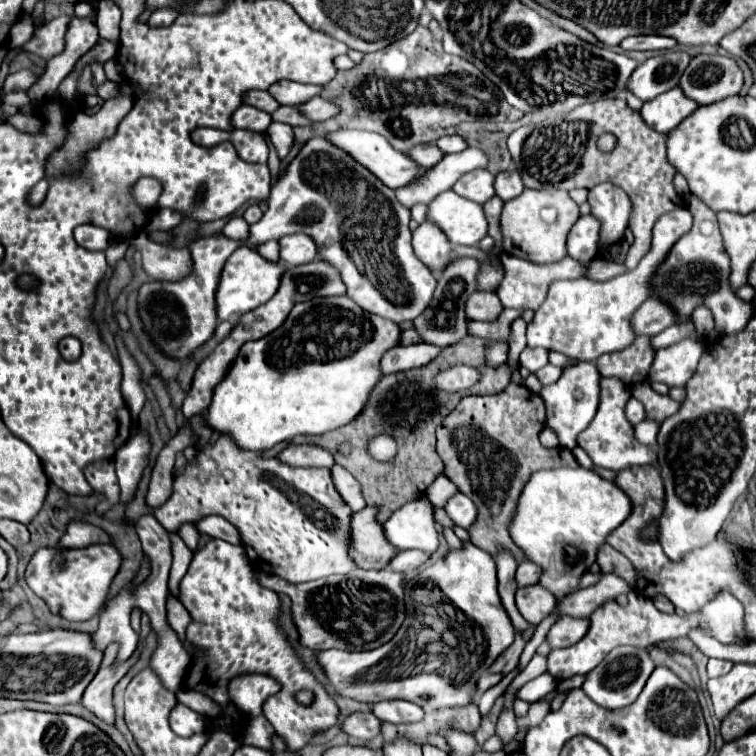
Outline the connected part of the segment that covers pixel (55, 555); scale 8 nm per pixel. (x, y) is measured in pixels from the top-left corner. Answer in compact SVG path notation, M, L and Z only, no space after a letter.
M90 545L82 549L42 547L26 567L26 583L48 603L54 615L68 621L88 621L102 609L120 563L122 557L114 545Z

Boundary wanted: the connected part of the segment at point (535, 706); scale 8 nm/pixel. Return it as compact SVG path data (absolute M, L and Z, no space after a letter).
M532 703L530 711L524 717L516 717L516 725L518 729L532 729L536 725L540 725L540 721L544 719L544 715L550 711L548 703Z

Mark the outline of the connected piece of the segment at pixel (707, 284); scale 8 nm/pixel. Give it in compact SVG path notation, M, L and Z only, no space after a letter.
M690 197L688 211L694 217L694 227L688 231L688 235L684 235L676 243L676 247L672 247L668 259L664 261L664 267L660 267L654 295L672 303L680 311L682 321L688 319L690 313L694 311L694 307L698 307L698 305L708 305L710 311L714 313L714 319L748 319L748 317L752 317L752 303L740 301L726 283L728 275L730 275L730 257L722 245L722 235L718 231L716 213L712 209L708 209L696 197Z

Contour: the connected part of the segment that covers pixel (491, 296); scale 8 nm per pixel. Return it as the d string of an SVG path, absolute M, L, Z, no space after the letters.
M472 293L468 299L466 299L466 319L470 321L496 321L500 311L502 311L502 305L498 301L498 295L496 293Z

